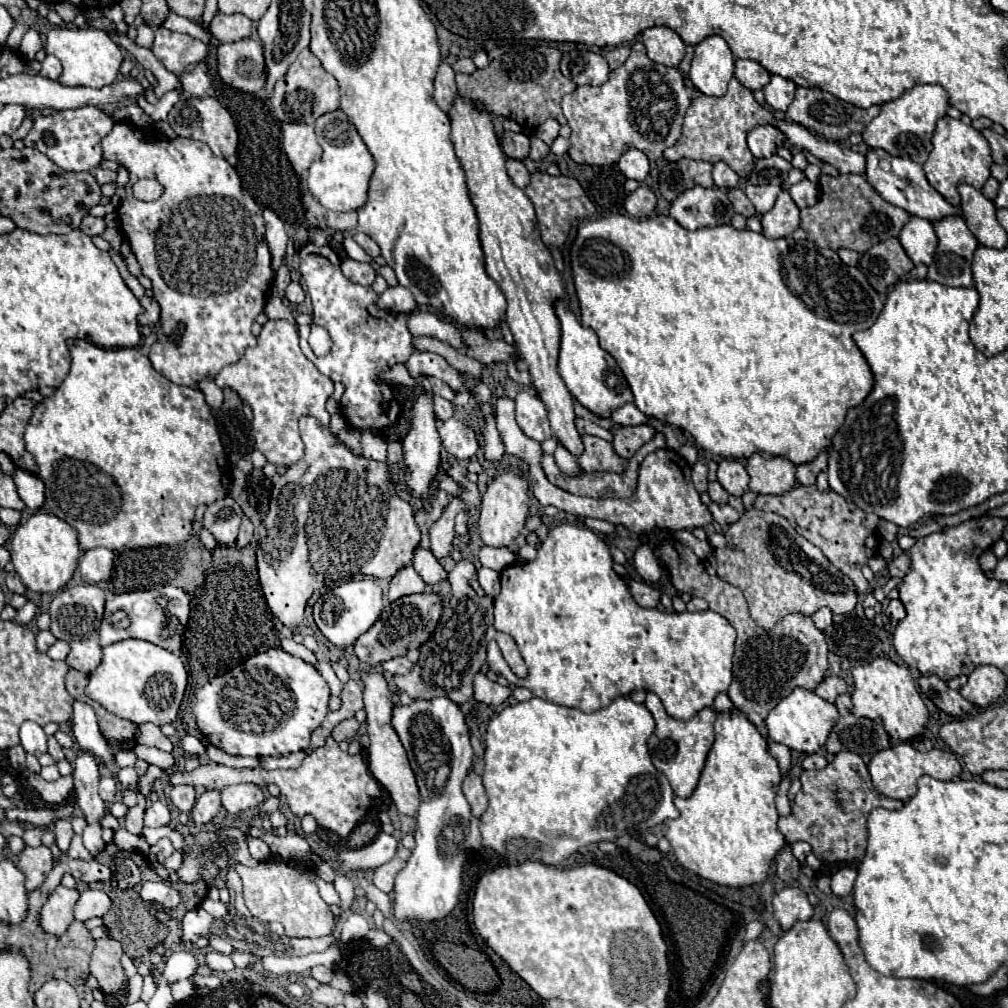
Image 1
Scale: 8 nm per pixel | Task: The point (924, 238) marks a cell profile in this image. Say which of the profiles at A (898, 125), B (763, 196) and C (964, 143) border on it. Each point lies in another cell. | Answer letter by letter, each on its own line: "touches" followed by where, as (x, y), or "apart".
A: apart
B: apart
C: apart

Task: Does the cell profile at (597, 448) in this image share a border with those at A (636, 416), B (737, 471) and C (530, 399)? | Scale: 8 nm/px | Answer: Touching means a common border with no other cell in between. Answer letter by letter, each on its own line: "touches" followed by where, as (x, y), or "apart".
A: apart
B: apart
C: apart

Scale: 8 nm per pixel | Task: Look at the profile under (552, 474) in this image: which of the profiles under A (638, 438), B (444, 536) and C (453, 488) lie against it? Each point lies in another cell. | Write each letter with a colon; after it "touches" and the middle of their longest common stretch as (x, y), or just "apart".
A: touches (643, 445)
B: apart
C: apart

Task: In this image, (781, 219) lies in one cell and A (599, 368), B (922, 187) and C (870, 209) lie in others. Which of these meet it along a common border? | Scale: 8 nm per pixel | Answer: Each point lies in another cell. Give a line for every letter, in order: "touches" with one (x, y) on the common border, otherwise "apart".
A: apart
B: apart
C: touches (799, 217)

